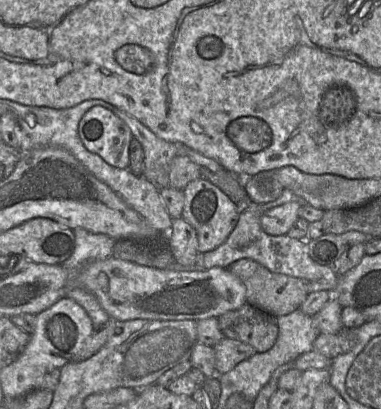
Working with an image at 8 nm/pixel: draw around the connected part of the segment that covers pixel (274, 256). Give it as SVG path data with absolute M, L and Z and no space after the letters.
M284 189L282 194L274 201L264 204L249 203L241 206L237 224L227 239L215 249L199 253L199 267L203 269L211 267L227 268L235 261L247 258L258 262L274 273L301 278L308 282L323 279L336 284L339 276L330 266L318 264L311 259L306 240L294 239L286 234L269 235L261 227L260 218L264 212L296 200L298 199L292 191Z

